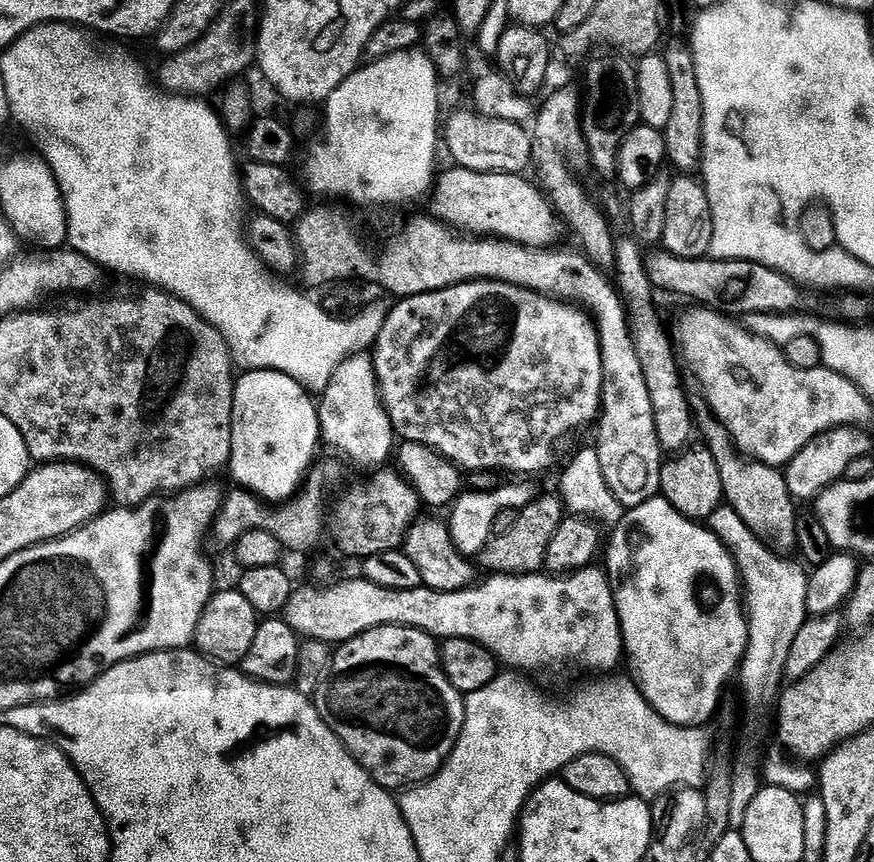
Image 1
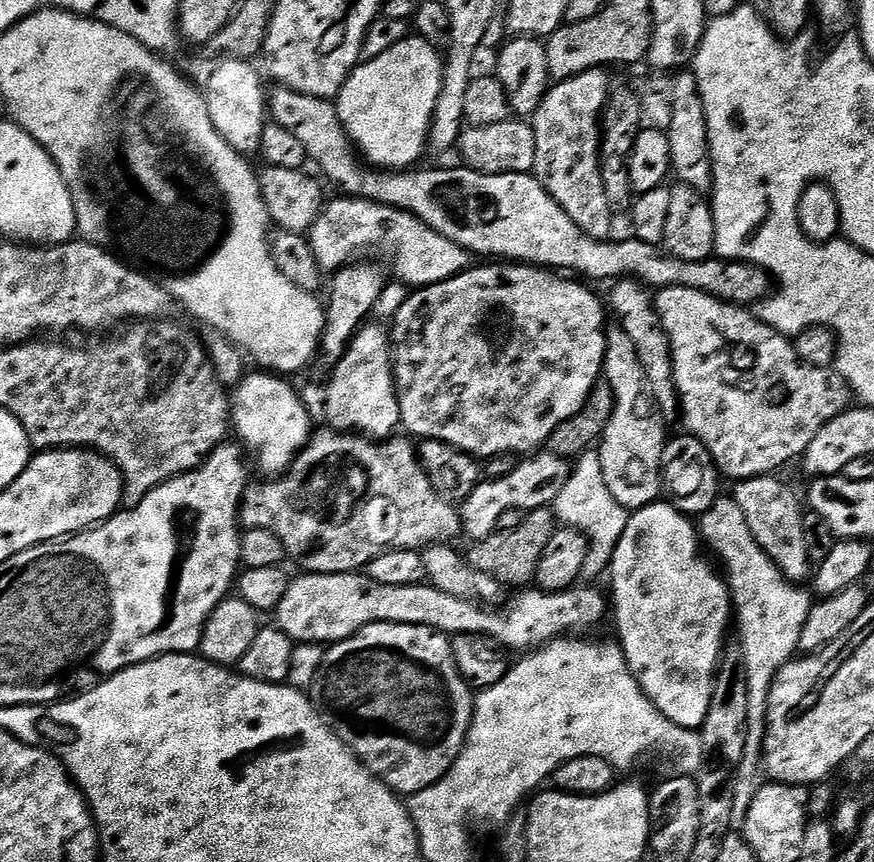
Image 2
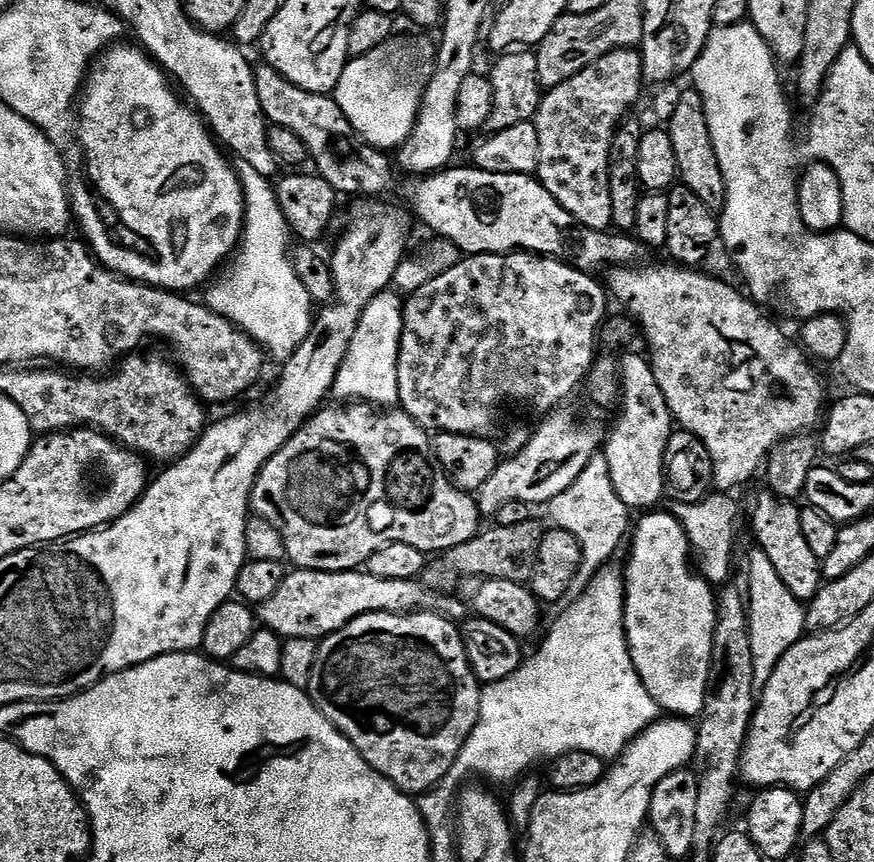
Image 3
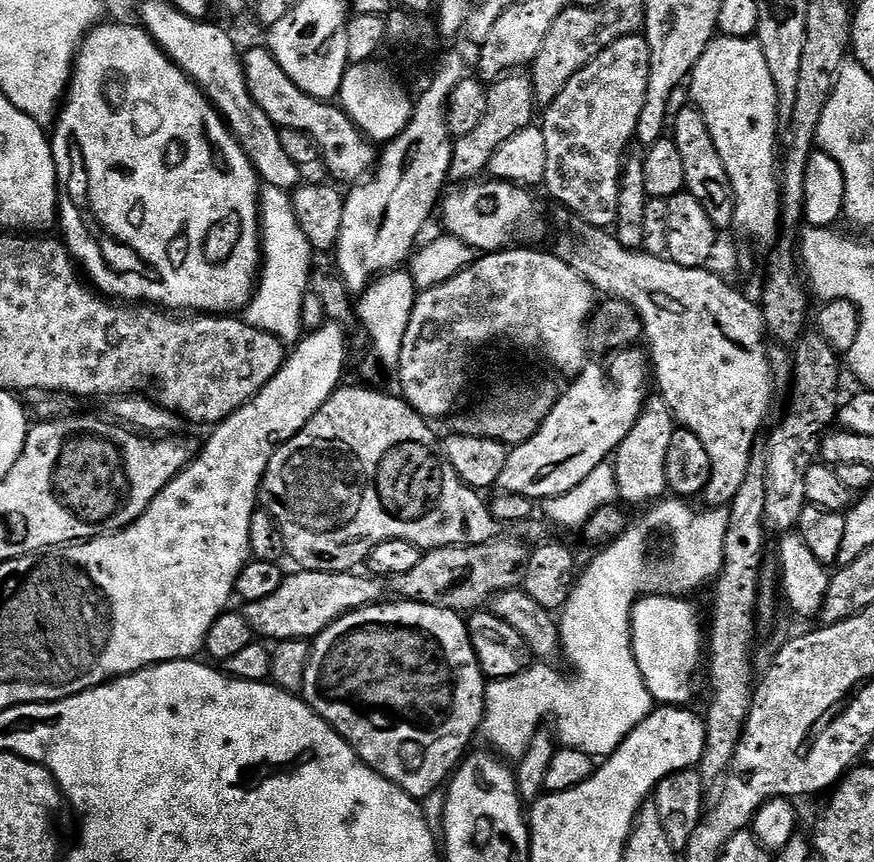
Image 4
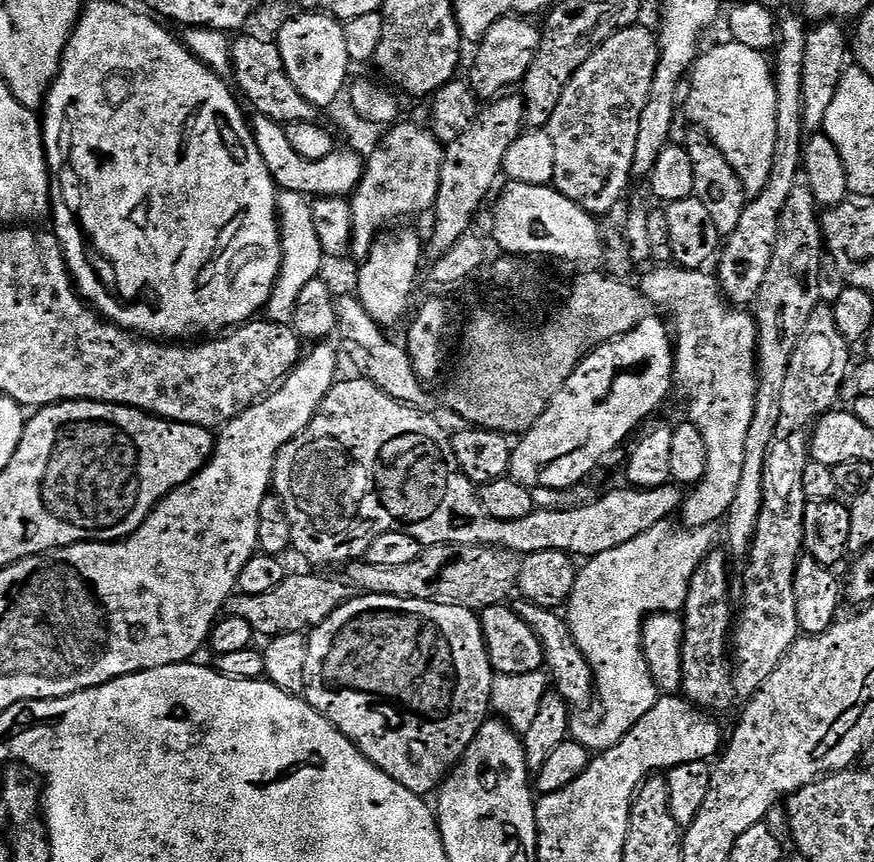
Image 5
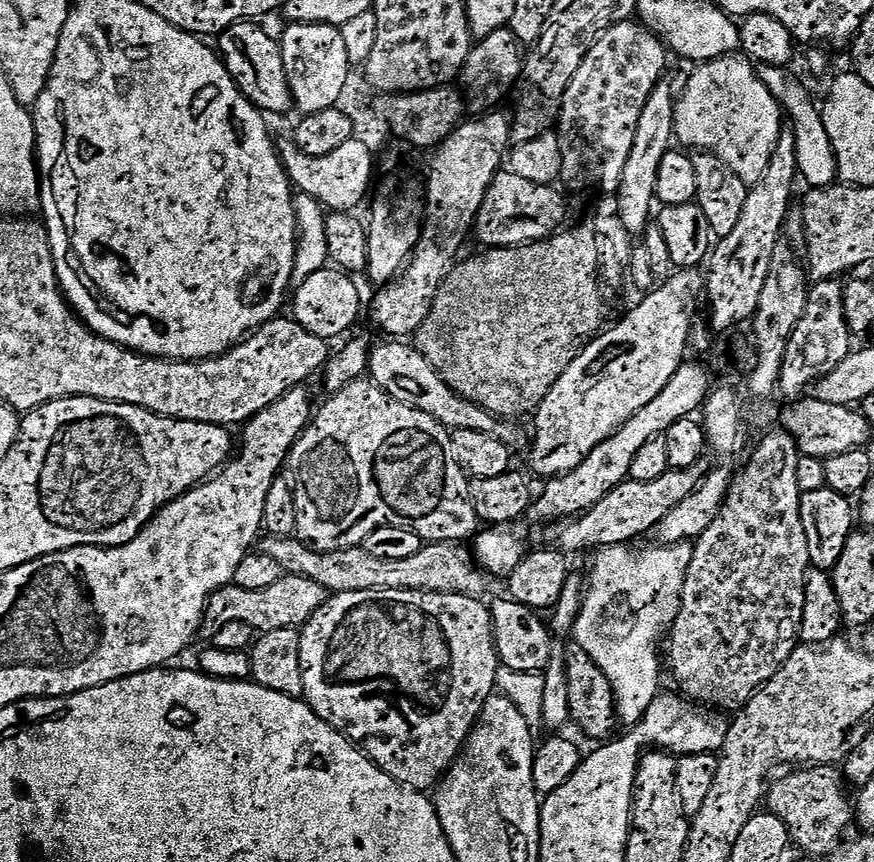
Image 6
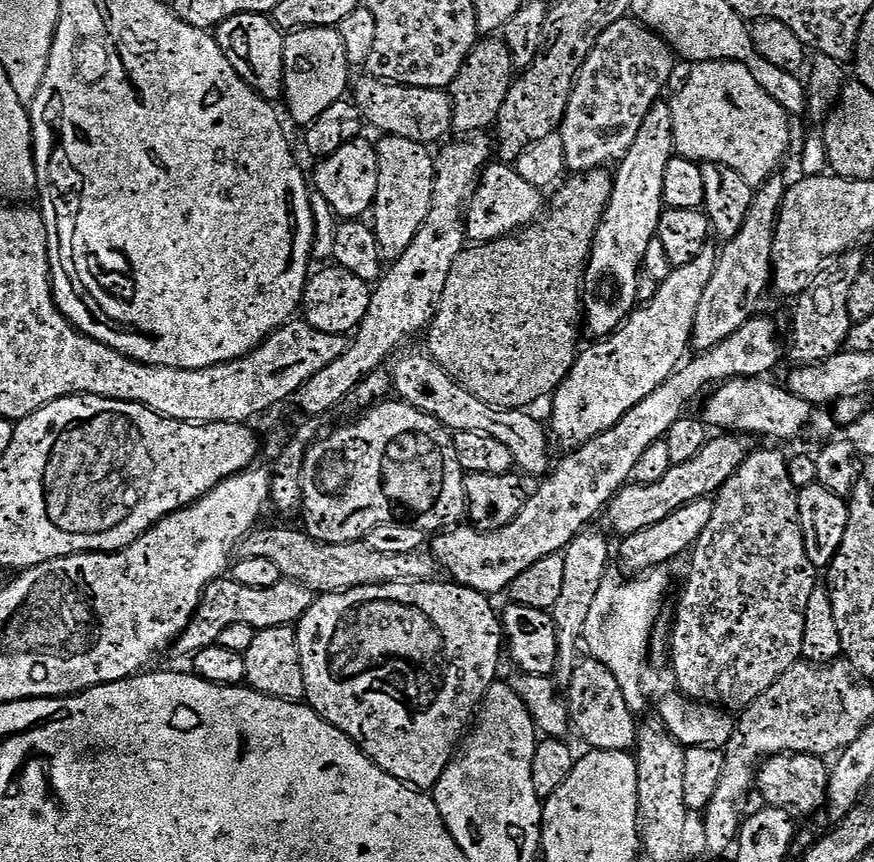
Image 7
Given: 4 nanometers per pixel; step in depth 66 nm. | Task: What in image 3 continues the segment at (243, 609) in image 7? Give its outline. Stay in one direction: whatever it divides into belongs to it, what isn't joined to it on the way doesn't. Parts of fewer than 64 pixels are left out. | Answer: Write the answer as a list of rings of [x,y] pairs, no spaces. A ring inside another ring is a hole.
[[[292,570],[287,573],[278,586],[278,591],[266,602],[259,605],[258,620],[263,627],[271,630],[274,635],[284,640],[294,638],[310,638],[317,642],[325,636],[342,630],[354,618],[371,612],[415,612],[420,609],[432,610],[437,607],[437,593],[429,590],[419,579],[399,580],[398,578],[374,578],[367,570],[353,570],[350,572],[305,572]]]

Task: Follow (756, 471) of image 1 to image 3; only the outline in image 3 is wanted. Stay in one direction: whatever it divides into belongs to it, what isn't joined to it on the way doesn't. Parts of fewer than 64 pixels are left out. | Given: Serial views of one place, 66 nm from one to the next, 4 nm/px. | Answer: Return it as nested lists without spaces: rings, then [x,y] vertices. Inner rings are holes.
[[[764,490],[752,508],[752,528],[760,543],[757,544],[759,551],[770,558],[774,570],[778,570],[778,578],[782,578],[794,598],[801,602],[815,598],[822,583],[822,562],[814,550],[810,550],[806,534],[802,534],[800,508],[795,503],[782,500],[779,496],[772,495],[771,491]]]

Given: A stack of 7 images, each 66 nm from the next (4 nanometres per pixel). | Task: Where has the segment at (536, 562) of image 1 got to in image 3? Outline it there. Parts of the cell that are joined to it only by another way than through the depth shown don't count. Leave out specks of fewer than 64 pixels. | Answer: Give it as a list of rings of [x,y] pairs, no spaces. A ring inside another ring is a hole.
[[[533,518],[530,522],[522,522],[518,526],[491,527],[485,527],[474,538],[470,538],[470,542],[462,542],[462,546],[454,546],[450,550],[437,555],[424,569],[423,583],[437,594],[450,591],[463,576],[473,576],[476,582],[506,578],[506,582],[528,584],[534,574],[534,562],[538,562],[538,546],[542,546],[542,538],[546,531],[545,525],[540,525],[539,519]]]

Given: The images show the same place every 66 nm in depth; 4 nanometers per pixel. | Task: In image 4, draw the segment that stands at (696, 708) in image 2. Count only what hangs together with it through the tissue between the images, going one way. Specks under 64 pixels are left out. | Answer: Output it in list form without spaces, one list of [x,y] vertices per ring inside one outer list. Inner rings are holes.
[[[645,594],[632,608],[634,658],[653,701],[660,706],[688,706],[693,703],[696,667],[702,664],[702,630],[700,634],[700,616],[690,601],[679,596]]]

